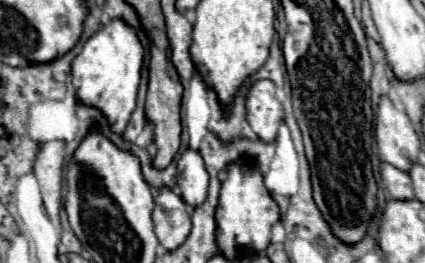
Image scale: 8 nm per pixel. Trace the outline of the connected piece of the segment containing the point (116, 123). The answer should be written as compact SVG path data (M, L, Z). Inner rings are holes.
M121 19L101 25L99 31L83 45L83 51L71 63L71 85L79 103L103 113L113 133L121 135L135 109L137 87L141 79L143 47L137 33Z

